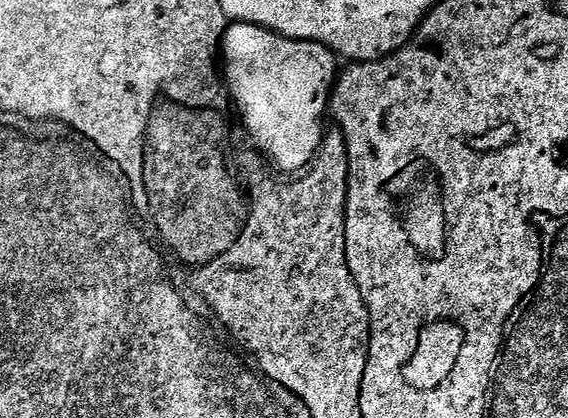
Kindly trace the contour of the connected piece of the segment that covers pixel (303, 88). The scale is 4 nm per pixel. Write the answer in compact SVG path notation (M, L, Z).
M237 22L227 27L220 52L224 57L224 79L233 103L239 109L246 108L240 116L246 119L244 128L249 139L279 173L298 174L309 168L322 146L322 119L327 119L330 98L340 75L339 57L322 44L293 40L255 24Z

